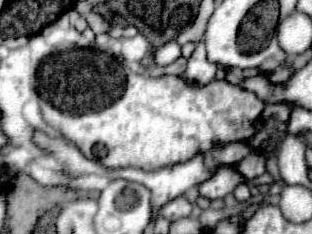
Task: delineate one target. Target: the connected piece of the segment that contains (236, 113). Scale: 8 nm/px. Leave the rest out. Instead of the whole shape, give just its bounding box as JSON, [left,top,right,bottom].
[42,70,264,170]

